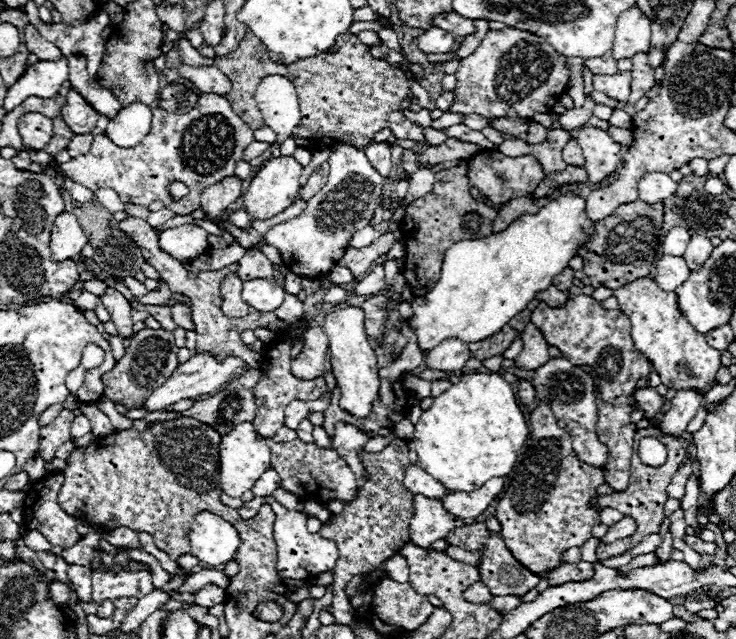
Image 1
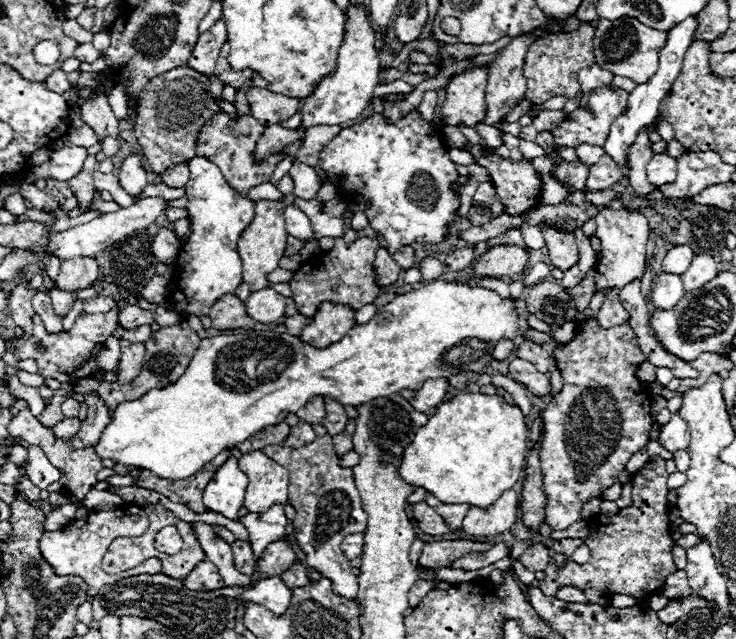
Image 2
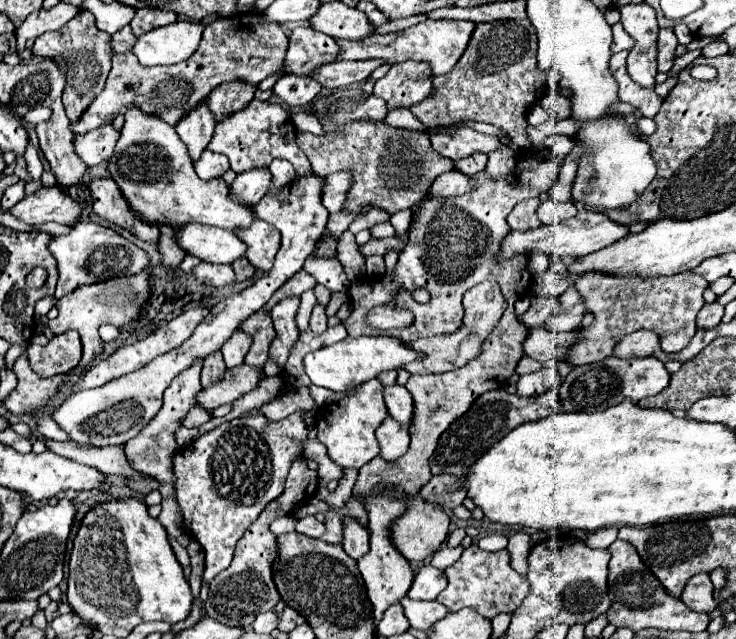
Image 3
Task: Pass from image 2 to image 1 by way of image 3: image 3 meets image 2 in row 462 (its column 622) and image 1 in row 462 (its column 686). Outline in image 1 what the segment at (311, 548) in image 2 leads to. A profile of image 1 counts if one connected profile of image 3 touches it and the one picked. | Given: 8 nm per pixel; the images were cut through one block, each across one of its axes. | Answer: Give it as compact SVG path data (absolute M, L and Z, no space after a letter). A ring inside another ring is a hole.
M298 438L288 444L272 444L272 468L280 474L282 488L294 496L306 500L312 498L318 504L326 504L330 498L340 502L350 502L356 498L356 480L346 462L336 454L336 450L322 450L316 444L304 444Z

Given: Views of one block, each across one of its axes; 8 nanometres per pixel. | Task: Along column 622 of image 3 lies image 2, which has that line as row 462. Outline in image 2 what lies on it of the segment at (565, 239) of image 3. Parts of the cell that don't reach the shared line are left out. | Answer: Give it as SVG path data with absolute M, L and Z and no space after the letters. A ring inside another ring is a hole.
M228 458L228 462L216 470L212 482L208 482L202 502L208 510L226 516L228 520L238 520L238 510L242 508L246 486L248 478L238 468L238 460Z

